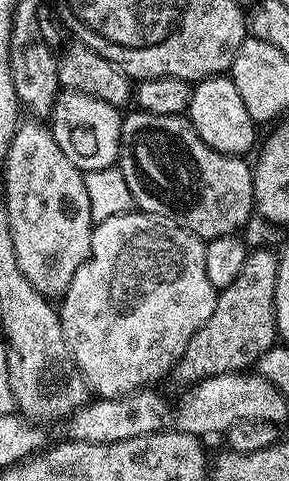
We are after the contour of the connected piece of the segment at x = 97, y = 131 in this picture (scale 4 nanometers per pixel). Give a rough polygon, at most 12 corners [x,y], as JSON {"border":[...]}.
{"border":[[59,93],[48,125],[80,171],[115,165],[119,107]]}

